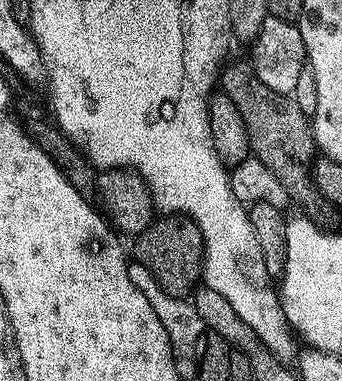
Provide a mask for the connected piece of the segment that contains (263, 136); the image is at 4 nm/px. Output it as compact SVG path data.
M242 61L235 67L227 66L220 75L220 91L236 105L248 129L248 141L253 158L259 159L280 181L287 196L299 199L302 203L319 202L320 196L311 181L310 166L316 155L314 134L310 132L310 119L300 113L293 98L276 93L256 77L249 62Z

